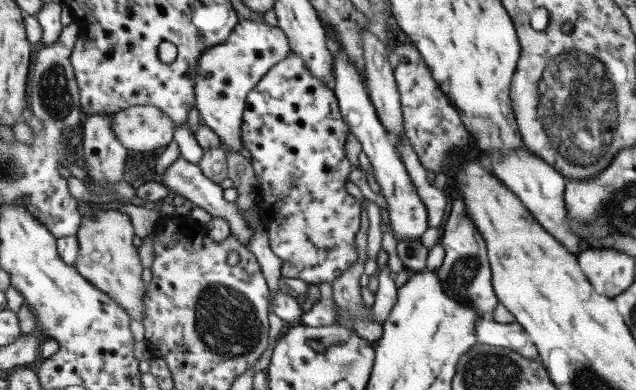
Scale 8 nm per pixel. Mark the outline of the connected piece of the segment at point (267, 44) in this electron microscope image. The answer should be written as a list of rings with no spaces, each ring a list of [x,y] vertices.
[[[241,19],[226,43],[202,53],[196,75],[196,104],[204,124],[219,134],[225,150],[240,152],[243,143],[243,117],[247,96],[268,72],[292,54],[290,39],[279,27]]]

